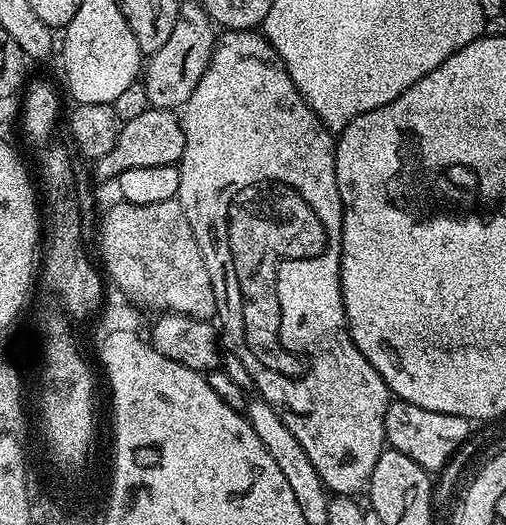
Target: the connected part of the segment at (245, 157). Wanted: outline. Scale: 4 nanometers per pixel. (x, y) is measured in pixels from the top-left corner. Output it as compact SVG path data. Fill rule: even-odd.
M226 30L221 33L220 39L215 43L214 56L210 59L208 70L204 70L204 78L200 78L196 90L192 90L192 98L188 98L188 102L180 109L180 119L184 130L184 154L177 163L180 190L176 199L180 206L184 206L188 226L192 226L192 234L200 246L204 266L208 266L212 290L216 294L216 320L220 325L221 339L225 347L244 362L253 380L253 387L258 390L257 395L269 402L280 414L284 426L288 426L288 430L296 434L296 442L300 442L300 446L304 446L304 454L312 458L312 466L316 466L326 488L340 496L354 496L361 488L363 491L369 485L372 466L376 466L376 458L380 458L382 449L387 447L384 418L388 389L376 366L372 366L372 362L368 362L368 358L360 354L346 327L346 311L340 282L344 209L336 182L335 133L324 127L322 119L310 109L308 102L292 82L280 54L258 30Z

